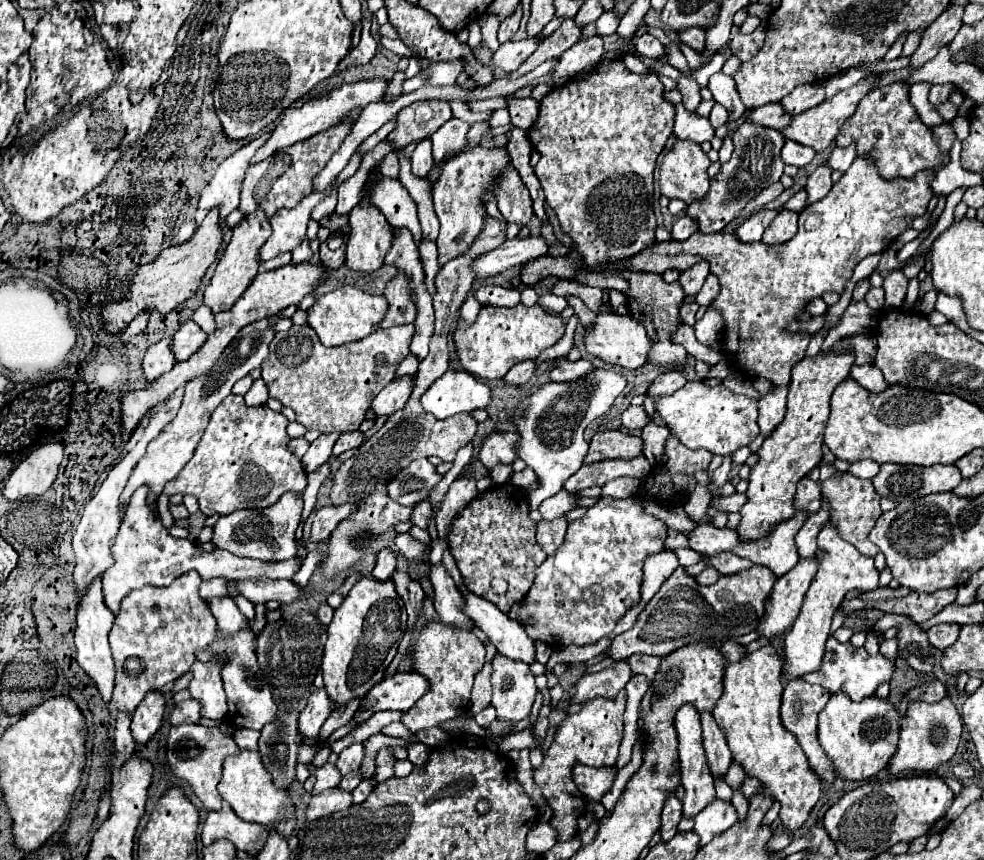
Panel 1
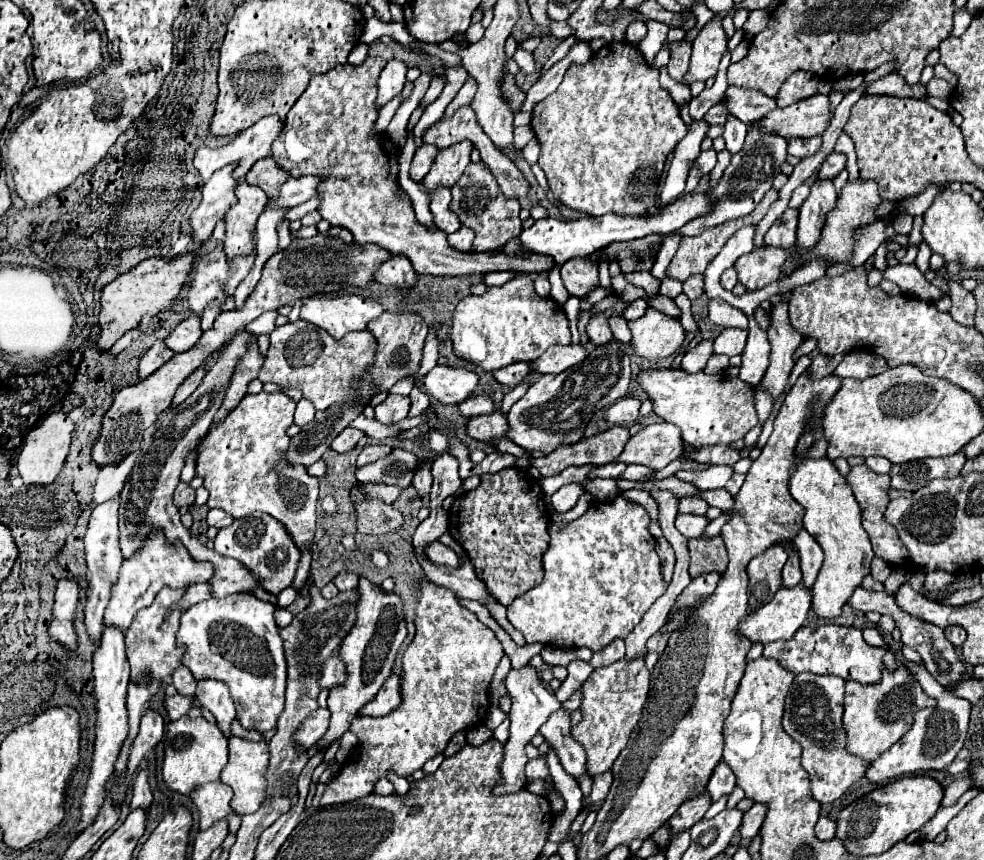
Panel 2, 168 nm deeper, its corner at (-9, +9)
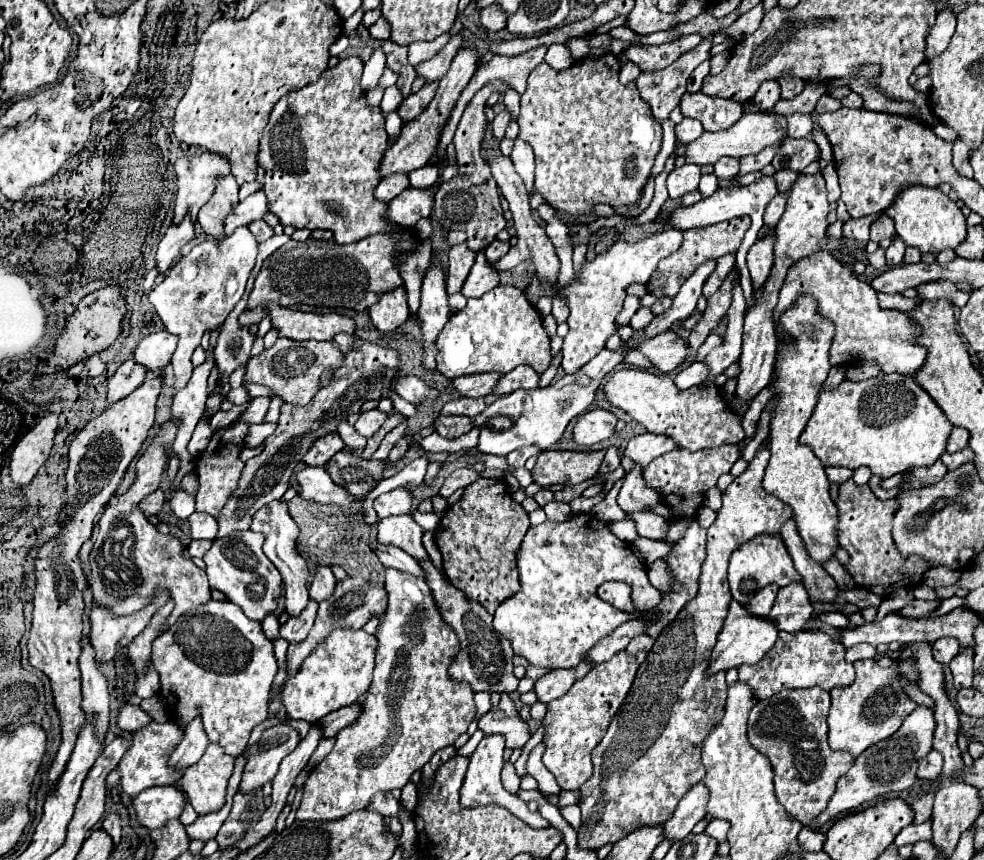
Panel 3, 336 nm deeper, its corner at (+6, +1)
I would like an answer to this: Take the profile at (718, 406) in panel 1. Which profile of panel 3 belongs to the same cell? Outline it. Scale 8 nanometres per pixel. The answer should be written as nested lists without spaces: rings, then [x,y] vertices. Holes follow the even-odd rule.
[[[621,369],[615,371],[605,383],[605,395],[611,405],[629,413],[649,433],[669,435],[677,443],[677,447],[689,451],[741,443],[745,437],[741,417],[733,413],[717,385],[693,385],[683,391],[677,389],[675,381],[669,375],[655,375],[645,369]]]

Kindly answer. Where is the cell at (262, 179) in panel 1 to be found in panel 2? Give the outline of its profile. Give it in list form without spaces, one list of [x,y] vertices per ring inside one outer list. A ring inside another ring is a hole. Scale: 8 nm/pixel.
[[[272,157],[256,161],[256,165],[252,165],[252,169],[246,175],[246,181],[250,185],[260,187],[266,195],[276,195],[276,191],[280,189],[280,185],[284,185],[286,179],[290,179],[290,175],[282,171]]]

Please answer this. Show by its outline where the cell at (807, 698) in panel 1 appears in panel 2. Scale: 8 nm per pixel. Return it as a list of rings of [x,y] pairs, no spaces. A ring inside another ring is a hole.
[[[800,673],[792,681],[792,689],[784,701],[782,729],[802,745],[802,767],[808,773],[812,785],[810,793],[820,805],[828,805],[840,799],[846,789],[864,777],[866,761],[846,751],[846,733],[842,725],[842,699],[846,681],[836,675],[812,675]]]

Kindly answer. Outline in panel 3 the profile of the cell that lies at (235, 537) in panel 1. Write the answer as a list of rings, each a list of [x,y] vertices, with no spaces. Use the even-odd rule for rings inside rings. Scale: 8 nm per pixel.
[[[237,531],[233,537],[215,539],[213,547],[205,553],[205,571],[209,585],[227,595],[227,599],[243,609],[249,619],[263,621],[263,617],[275,611],[281,597],[281,573],[263,553],[263,537],[255,531]]]

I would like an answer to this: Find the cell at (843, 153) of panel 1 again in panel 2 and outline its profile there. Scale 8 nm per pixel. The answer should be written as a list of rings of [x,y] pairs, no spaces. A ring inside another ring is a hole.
[[[832,153],[820,167],[816,179],[834,179],[846,165],[846,157],[842,153]]]

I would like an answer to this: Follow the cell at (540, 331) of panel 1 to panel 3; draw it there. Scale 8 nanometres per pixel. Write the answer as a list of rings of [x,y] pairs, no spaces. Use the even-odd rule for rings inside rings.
[[[499,285],[479,299],[467,299],[465,309],[451,313],[435,343],[437,371],[449,379],[487,371],[505,375],[523,363],[543,373],[551,361],[549,335],[545,333],[541,313],[513,285]]]

